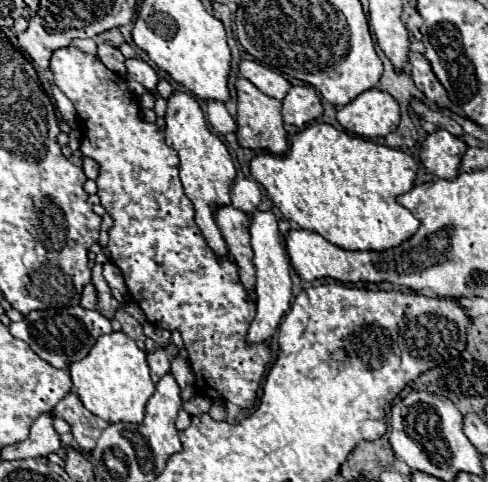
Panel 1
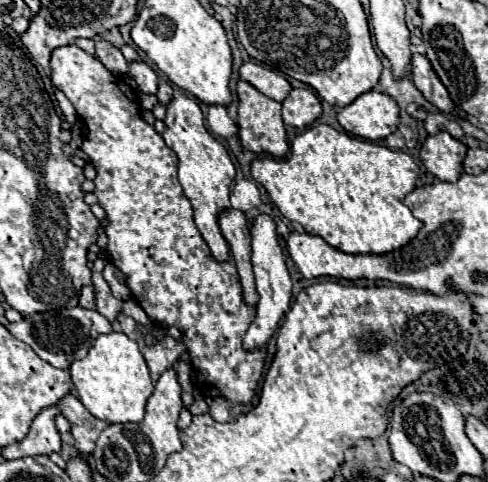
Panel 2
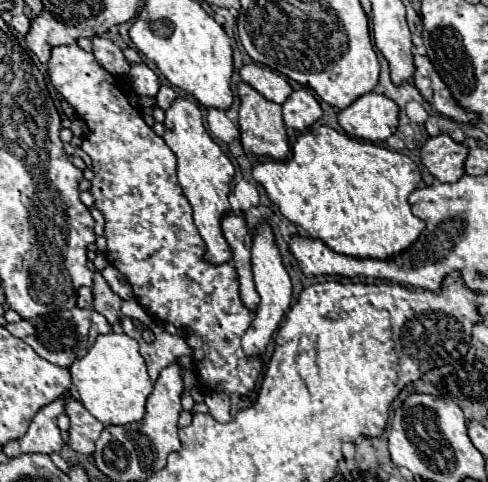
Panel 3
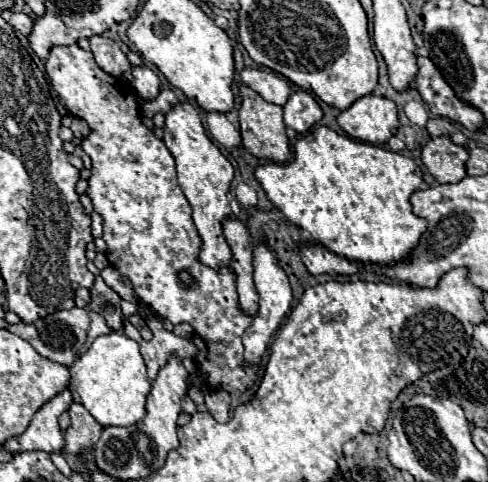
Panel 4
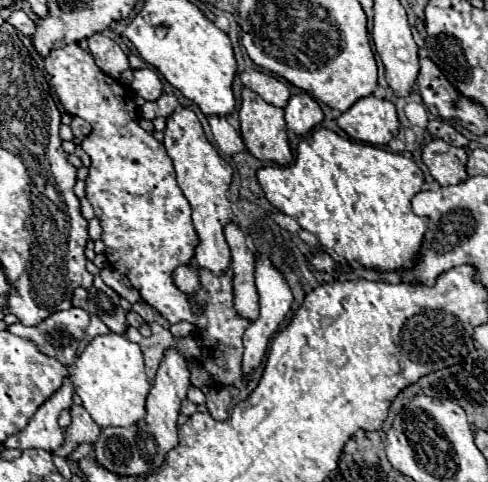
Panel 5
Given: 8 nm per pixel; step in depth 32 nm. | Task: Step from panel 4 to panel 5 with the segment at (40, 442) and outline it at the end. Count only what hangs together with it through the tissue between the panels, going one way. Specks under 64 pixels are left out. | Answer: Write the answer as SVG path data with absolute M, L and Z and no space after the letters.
M64 378L64 384L38 408L38 412L32 416L24 432L18 432L16 436L10 436L4 446L6 448L42 448L42 450L56 450L64 444L64 430L58 426L58 414L64 408L72 406L72 394L74 386L70 378Z

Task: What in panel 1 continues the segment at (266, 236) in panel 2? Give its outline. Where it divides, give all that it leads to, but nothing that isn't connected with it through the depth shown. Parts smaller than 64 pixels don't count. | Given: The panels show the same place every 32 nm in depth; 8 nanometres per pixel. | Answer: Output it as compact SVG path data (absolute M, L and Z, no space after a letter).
M256 212L250 224L250 236L252 236L252 250L254 250L254 268L256 268L256 318L250 324L248 330L248 344L260 344L266 342L276 328L280 326L282 316L290 310L292 302L292 282L290 282L290 266L286 250L280 242L280 232L276 224L276 216L272 212Z

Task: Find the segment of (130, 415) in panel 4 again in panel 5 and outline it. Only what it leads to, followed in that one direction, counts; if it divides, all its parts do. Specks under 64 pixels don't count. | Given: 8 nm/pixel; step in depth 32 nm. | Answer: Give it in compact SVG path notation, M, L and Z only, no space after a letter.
M122 334L96 336L86 344L76 364L68 368L76 394L82 398L82 406L92 420L100 426L132 426L146 416L146 396L150 390L148 376L144 372L144 360L140 346L130 342Z

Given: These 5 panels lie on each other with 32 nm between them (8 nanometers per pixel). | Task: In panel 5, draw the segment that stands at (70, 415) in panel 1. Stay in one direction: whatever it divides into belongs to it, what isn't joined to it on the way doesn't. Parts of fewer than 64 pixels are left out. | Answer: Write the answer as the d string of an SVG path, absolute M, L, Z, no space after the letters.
M72 406L72 424L66 428L66 444L52 454L67 457L80 442L96 442L100 436L100 426L90 418L90 414L84 410L84 406Z

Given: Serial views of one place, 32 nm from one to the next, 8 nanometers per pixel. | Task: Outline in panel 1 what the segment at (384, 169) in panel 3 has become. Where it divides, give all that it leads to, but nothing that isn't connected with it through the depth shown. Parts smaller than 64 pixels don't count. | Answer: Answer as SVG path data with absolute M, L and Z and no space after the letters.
M312 122L308 128L294 134L288 154L258 154L250 162L252 178L266 188L270 200L278 206L284 218L296 222L304 230L318 232L330 244L352 252L390 250L416 234L420 222L408 208L398 204L398 196L414 188L416 172L418 166L410 154L348 134L344 130L336 130L324 122Z

